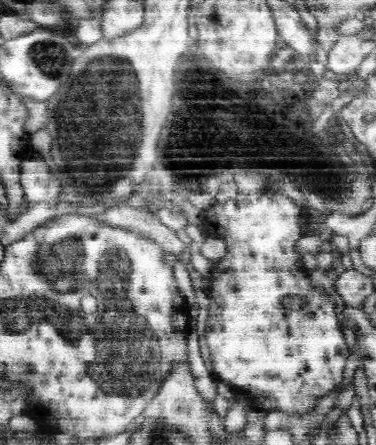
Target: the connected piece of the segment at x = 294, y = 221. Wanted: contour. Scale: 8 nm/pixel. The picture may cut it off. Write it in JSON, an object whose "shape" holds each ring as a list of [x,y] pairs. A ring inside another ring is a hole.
{"shape":[[[269,182],[264,189],[256,194],[246,196],[237,194],[225,203],[214,203],[205,210],[204,220],[200,221],[200,232],[204,237],[221,237],[226,241],[227,254],[222,260],[217,261],[215,268],[212,270],[210,277],[210,287],[207,290],[207,295],[210,298],[208,317],[206,320],[206,341],[209,348],[209,356],[212,362],[211,371],[220,382],[228,383],[235,391],[247,394],[254,401],[255,408],[264,411],[266,414],[270,412],[284,412],[287,415],[297,414],[305,415],[311,413],[319,404],[319,400],[323,396],[329,396],[333,390],[343,381],[343,370],[345,370],[345,362],[349,358],[349,347],[345,341],[343,330],[339,327],[339,315],[335,309],[335,303],[331,301],[331,297],[325,291],[321,292],[317,286],[311,283],[311,278],[308,272],[302,265],[302,253],[297,251],[297,240],[306,233],[306,225],[301,224],[301,207],[297,205],[291,198],[281,195],[281,191],[276,184]],[[285,296],[298,296],[304,305],[301,309],[294,311],[293,309],[281,306]]]}

